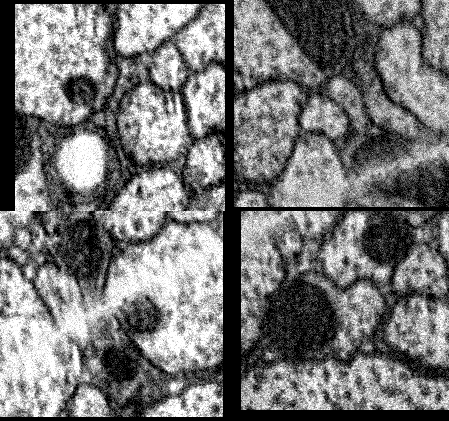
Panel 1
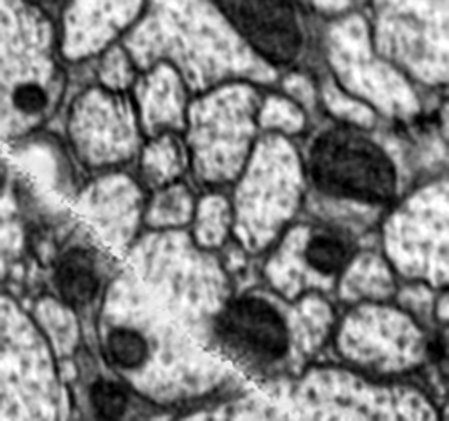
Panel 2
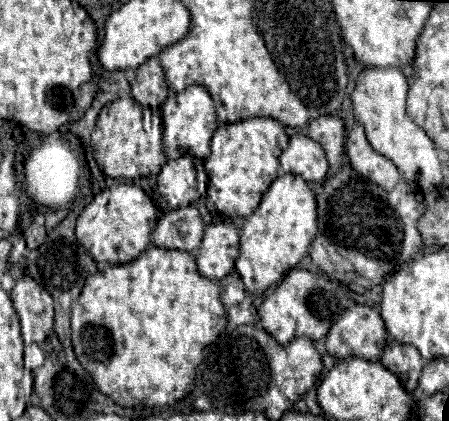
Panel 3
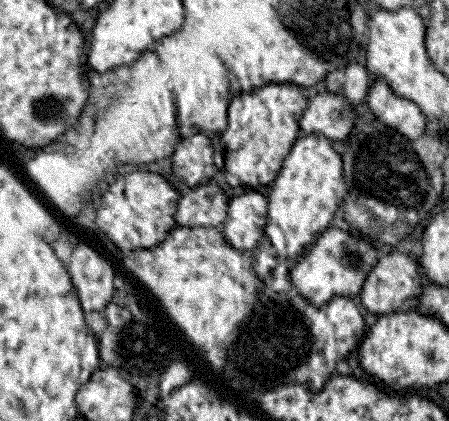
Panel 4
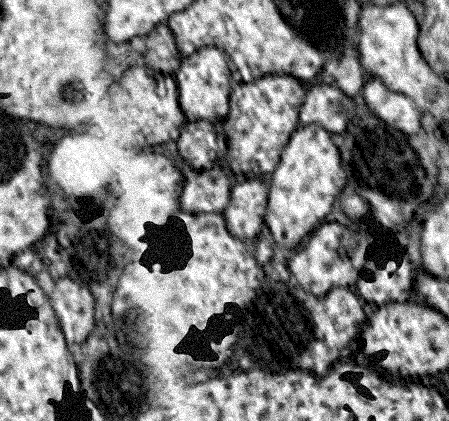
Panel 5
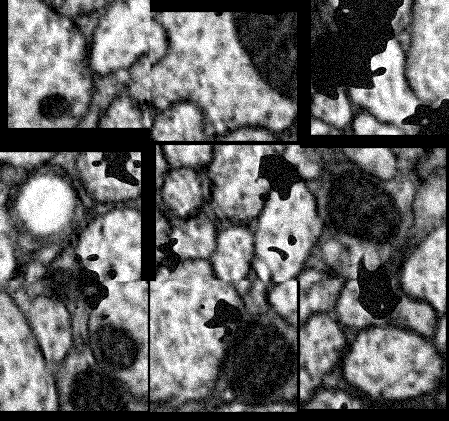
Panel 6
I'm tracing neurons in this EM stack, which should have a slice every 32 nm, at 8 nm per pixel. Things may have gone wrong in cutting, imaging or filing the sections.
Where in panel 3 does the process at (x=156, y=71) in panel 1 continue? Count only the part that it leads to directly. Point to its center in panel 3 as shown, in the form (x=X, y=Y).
(x=149, y=88)

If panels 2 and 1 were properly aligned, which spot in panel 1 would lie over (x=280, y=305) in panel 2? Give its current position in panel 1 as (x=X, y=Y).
(x=332, y=292)

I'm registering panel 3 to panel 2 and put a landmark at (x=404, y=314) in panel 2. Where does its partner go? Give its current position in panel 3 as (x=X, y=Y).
(x=389, y=377)

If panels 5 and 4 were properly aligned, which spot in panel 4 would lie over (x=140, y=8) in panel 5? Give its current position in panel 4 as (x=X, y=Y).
(x=126, y=34)

